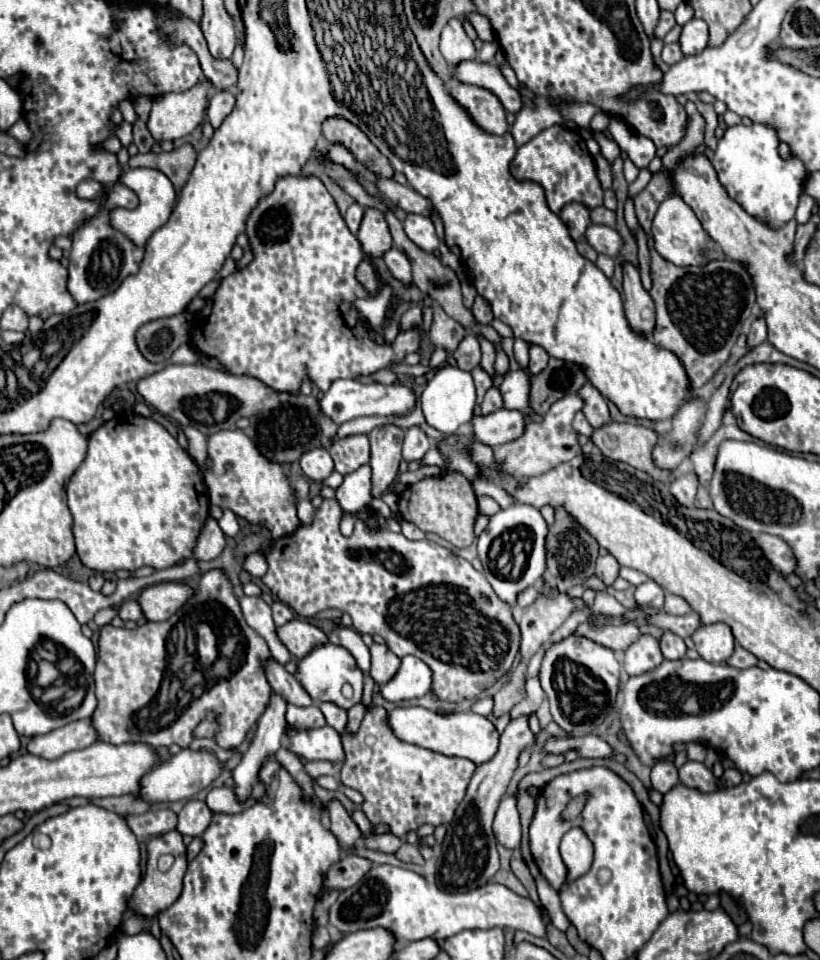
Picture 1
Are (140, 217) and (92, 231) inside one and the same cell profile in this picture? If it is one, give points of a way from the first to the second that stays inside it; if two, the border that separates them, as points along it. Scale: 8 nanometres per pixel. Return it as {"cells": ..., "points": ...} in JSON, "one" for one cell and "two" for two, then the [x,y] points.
{"cells":"two","points":[[132,191],[136,193],[137,200],[139,200],[138,206],[135,209],[116,207],[109,210],[109,224],[139,247]]}

